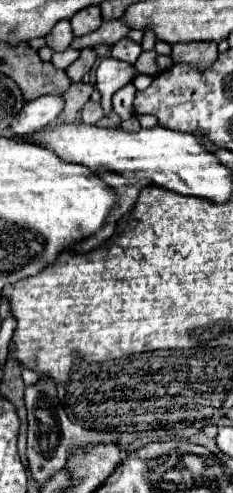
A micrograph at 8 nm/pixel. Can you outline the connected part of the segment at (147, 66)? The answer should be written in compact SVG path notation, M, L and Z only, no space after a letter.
M152 49L152 51L144 51L140 57L138 57L138 61L134 63L134 67L136 67L136 71L138 73L146 73L146 75L156 75L158 71L156 71L156 51Z

